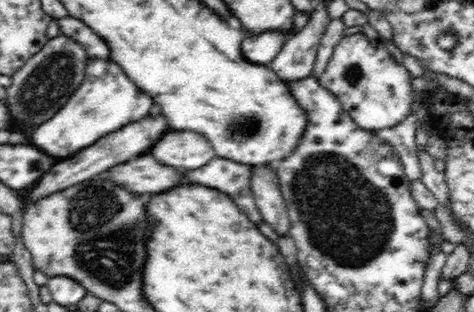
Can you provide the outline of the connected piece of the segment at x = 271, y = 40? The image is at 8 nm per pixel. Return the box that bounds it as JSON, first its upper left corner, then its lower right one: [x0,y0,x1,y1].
[242,30,289,65]

